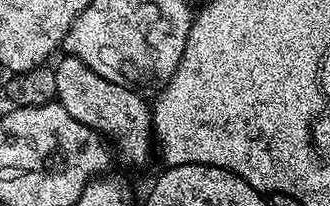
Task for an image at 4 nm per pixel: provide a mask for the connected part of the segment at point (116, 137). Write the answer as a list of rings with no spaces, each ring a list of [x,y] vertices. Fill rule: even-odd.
[[[64,55],[62,59],[60,64],[54,65],[57,78],[55,98],[59,105],[69,110],[69,114],[73,114],[77,122],[95,129],[100,134],[106,134],[118,159],[120,156],[127,164],[145,163],[151,152],[153,156],[151,104],[143,101],[139,97],[142,95],[134,87],[101,78],[101,74],[89,70],[89,66],[81,62],[81,58]]]

